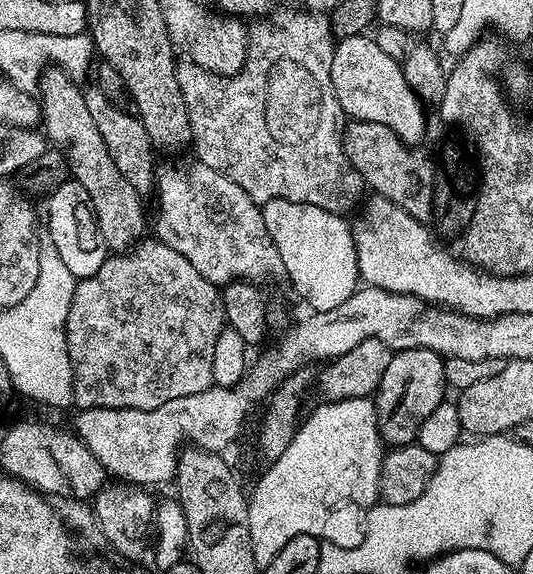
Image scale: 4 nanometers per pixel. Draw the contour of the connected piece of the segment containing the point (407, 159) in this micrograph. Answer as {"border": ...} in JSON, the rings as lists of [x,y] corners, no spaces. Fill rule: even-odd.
{"border":[[[348,120],[343,126],[343,146],[349,163],[361,175],[364,186],[374,196],[384,197],[401,207],[413,219],[430,222],[435,207],[437,166],[419,147],[406,145],[385,123]]]}

